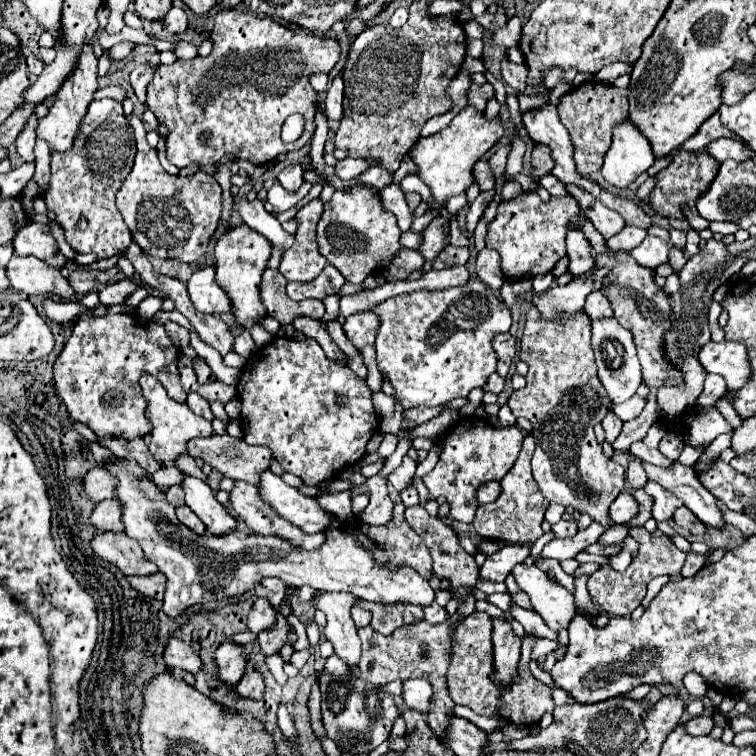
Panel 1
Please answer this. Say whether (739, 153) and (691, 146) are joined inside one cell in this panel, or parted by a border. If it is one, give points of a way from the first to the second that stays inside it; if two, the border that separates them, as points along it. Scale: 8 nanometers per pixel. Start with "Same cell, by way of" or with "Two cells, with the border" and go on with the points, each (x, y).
Two cells, with the border (709, 147), (709, 145), (713, 141), (716, 141), (717, 139), (723, 137), (735, 138)

